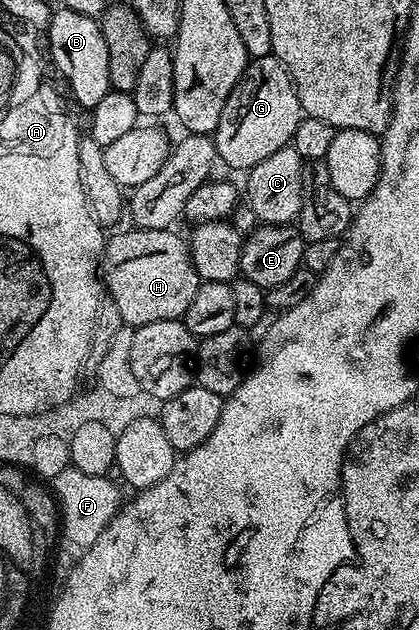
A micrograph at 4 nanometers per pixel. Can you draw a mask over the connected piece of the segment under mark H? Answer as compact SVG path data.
M135 227L130 230L114 236L112 234L106 240L101 271L104 290L117 305L122 322L137 328L147 323L182 318L201 282L194 269L192 252L186 238L184 241L173 229L138 229Z

